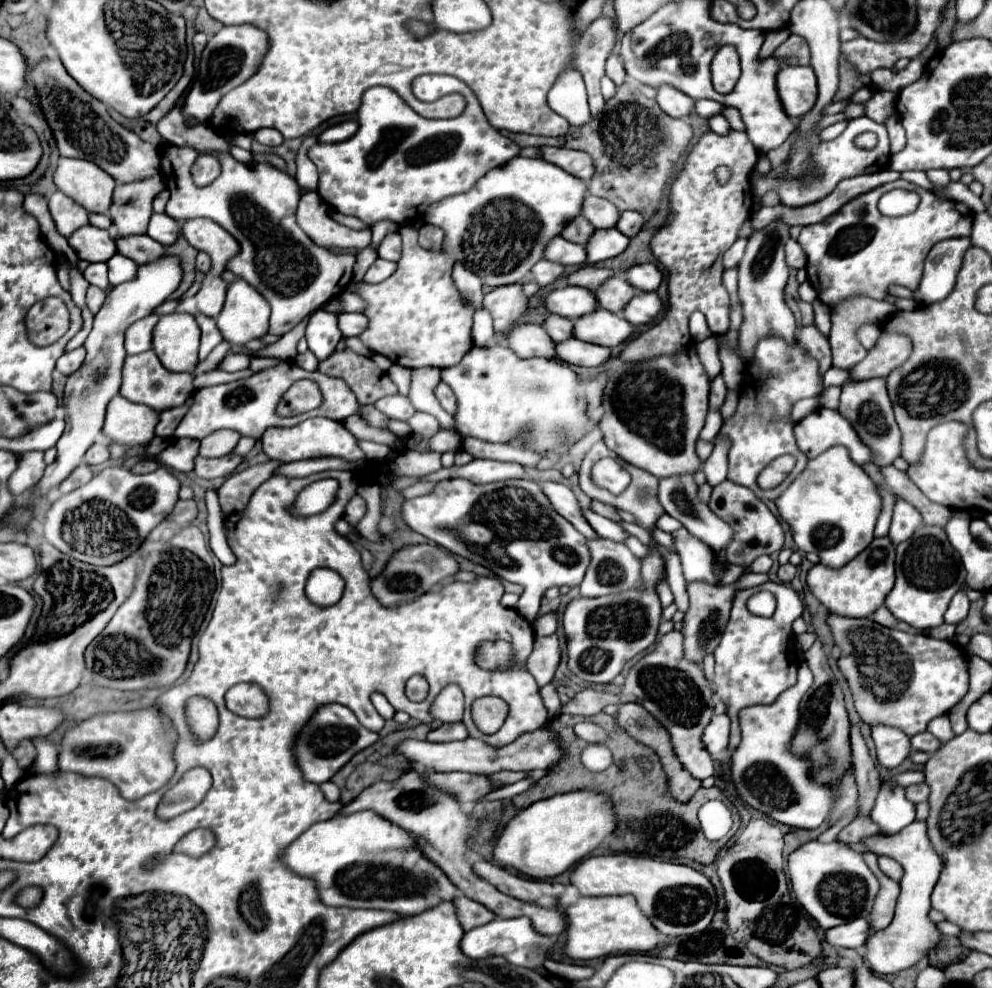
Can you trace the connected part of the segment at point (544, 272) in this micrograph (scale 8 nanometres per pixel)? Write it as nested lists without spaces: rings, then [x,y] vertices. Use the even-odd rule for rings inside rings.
[[[542,259],[540,263],[536,263],[534,267],[532,267],[532,277],[534,277],[534,281],[538,283],[538,285],[550,285],[550,283],[554,283],[558,277],[562,277],[566,273],[566,267],[564,265],[560,265],[560,263],[552,263],[552,261],[546,261],[546,259]]]

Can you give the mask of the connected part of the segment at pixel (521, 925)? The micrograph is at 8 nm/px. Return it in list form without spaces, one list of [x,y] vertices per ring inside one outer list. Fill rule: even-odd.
[[[496,917],[488,925],[476,927],[468,931],[462,939],[462,951],[470,959],[486,959],[492,955],[504,957],[508,963],[526,967],[526,969],[538,969],[544,965],[546,959],[550,959],[550,951],[554,949],[554,939],[548,935],[538,933],[528,917],[518,917],[518,919],[500,919]]]

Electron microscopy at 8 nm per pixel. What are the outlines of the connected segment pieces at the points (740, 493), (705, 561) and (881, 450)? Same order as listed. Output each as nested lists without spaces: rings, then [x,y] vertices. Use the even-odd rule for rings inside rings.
[[[726,479],[724,483],[714,487],[712,497],[710,497],[710,505],[712,505],[714,513],[718,517],[724,517],[724,521],[732,523],[732,529],[734,529],[732,545],[728,545],[728,563],[746,567],[756,557],[772,555],[774,551],[782,549],[784,531],[782,531],[780,521],[772,515],[772,511],[760,499],[756,499],[756,495],[748,487],[742,487],[738,483],[732,483]]]
[[[684,527],[672,533],[674,549],[682,561],[682,571],[686,581],[708,581],[716,585],[716,575],[712,575],[712,551],[702,541],[696,541]]]
[[[874,377],[866,381],[846,381],[842,385],[842,399],[840,399],[840,409],[838,409],[858,431],[862,441],[874,449],[874,463],[876,465],[890,465],[898,455],[900,455],[900,429],[894,419],[894,409],[892,401],[888,397],[886,389],[886,379],[884,377]]]

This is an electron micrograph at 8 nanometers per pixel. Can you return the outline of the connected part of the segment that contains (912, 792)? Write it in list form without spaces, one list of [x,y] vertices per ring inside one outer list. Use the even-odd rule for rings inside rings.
[[[926,783],[924,785],[910,785],[910,787],[906,787],[906,797],[912,803],[928,801],[928,795],[930,795],[930,787]]]

